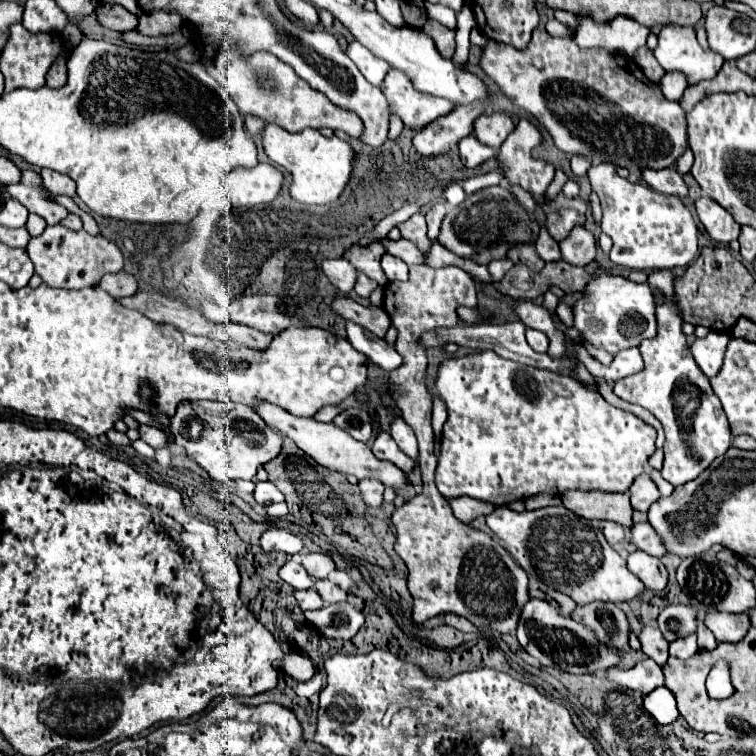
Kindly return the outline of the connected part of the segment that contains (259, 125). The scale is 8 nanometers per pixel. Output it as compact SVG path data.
M246 116L244 118L244 124L246 124L246 130L252 134L252 136L258 136L258 134L262 134L262 128L264 128L264 120L260 120L260 118L256 118L256 116Z

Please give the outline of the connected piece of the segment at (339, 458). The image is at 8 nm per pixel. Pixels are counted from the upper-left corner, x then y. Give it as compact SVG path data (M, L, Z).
M260 402L260 406L254 406L254 410L260 414L260 418L264 418L264 422L272 430L292 438L300 450L304 450L308 456L312 456L320 466L324 466L328 470L342 472L342 474L348 474L348 476L356 476L358 480L376 478L380 482L384 482L386 488L394 488L394 490L400 490L400 488L408 486L408 478L398 466L394 466L388 460L376 458L368 444L356 442L352 436L348 436L338 426L322 424L322 422L316 422L314 418L300 418L300 416L288 414L288 410L280 408L276 404L270 404L270 402Z

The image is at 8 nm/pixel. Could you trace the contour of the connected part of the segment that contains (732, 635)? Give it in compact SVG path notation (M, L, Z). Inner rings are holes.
M712 612L706 616L706 626L718 642L740 642L750 628L750 618L748 614Z

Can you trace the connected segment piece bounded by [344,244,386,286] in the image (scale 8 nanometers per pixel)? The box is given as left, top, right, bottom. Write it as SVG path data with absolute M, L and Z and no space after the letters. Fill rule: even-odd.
M352 244L346 252L344 252L344 258L348 262L352 262L356 266L358 272L364 272L366 276L372 276L380 286L386 284L386 276L380 268L380 258L384 254L384 248L382 246L360 246L360 244Z

